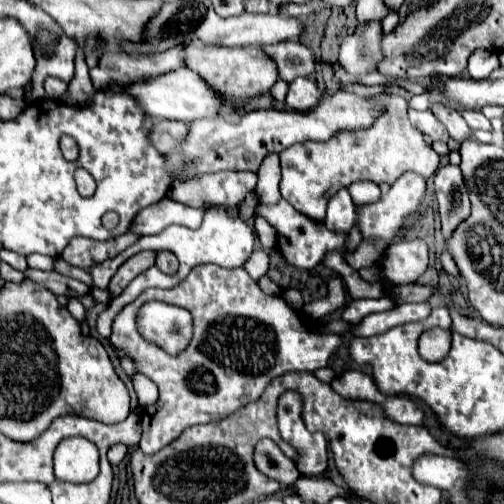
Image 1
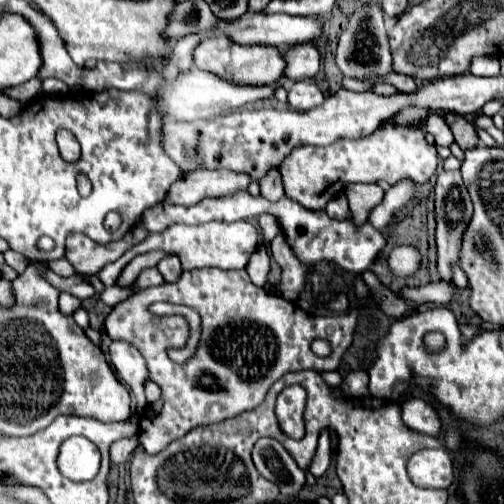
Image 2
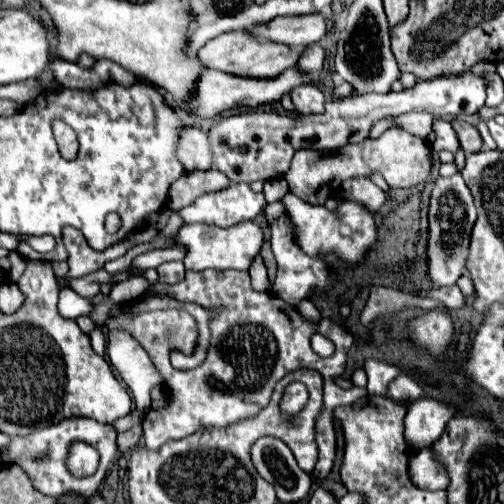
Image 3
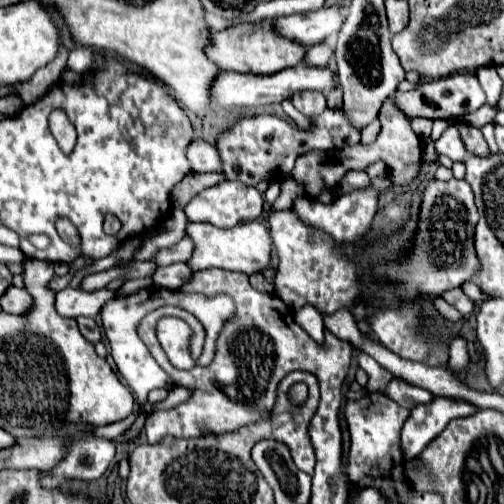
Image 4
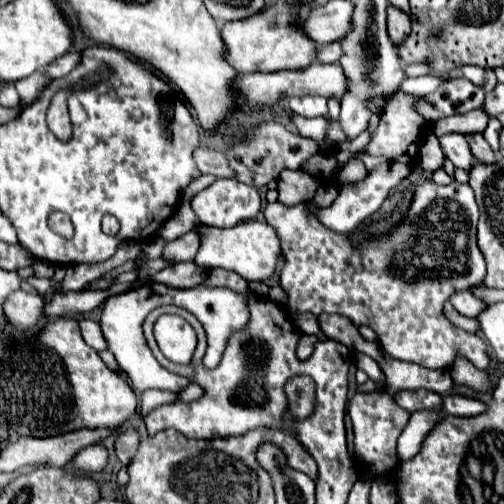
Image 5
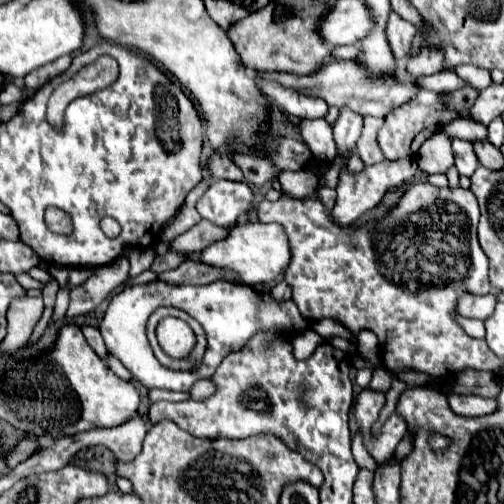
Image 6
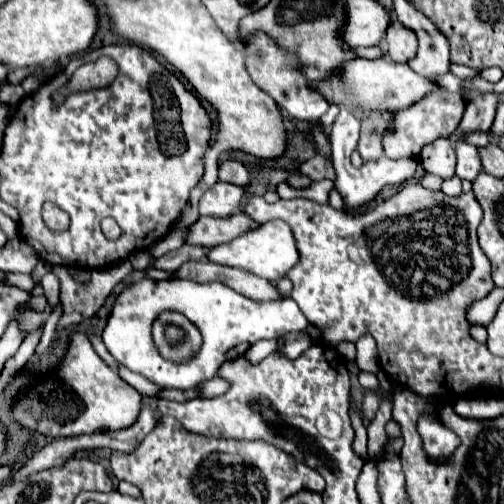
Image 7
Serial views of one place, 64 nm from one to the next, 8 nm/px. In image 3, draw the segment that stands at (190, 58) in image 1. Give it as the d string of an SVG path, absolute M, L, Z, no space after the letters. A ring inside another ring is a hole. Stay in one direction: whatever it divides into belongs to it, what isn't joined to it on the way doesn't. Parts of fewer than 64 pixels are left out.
M248 30L224 32L224 34L208 40L200 48L198 56L206 68L222 70L222 72L236 74L236 76L256 76L256 78L278 76L280 72L296 66L296 62L298 62L298 52L294 52L290 46L276 44L276 42L258 42Z

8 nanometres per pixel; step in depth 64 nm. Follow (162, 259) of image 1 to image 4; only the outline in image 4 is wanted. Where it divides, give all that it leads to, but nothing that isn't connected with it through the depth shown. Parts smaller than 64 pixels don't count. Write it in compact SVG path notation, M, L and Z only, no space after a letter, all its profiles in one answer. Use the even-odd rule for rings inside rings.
M170 264L166 268L158 268L152 276L156 286L164 286L172 290L182 288L190 278L192 278L192 270L188 268L188 264Z

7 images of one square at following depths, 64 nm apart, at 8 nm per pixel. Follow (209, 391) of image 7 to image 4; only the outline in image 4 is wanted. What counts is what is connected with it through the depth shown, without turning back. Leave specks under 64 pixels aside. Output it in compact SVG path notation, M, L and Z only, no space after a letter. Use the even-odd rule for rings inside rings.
M175 386L172 389L175 390L169 390L166 399L153 405L153 411L174 408L178 406L178 404L181 404L182 402L186 401L191 395L191 392L183 387Z

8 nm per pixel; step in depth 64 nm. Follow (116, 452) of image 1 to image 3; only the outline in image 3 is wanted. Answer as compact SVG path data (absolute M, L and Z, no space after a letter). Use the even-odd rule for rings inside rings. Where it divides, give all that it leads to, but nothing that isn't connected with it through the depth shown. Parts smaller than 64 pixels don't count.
M142 424L134 425L130 430L118 434L118 448L126 454L130 448L136 446L142 436Z

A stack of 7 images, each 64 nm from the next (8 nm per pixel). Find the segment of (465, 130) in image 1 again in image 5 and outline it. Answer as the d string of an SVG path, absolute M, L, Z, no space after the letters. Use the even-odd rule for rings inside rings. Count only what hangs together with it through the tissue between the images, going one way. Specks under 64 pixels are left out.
M468 134L466 140L468 140L468 144L472 148L472 154L476 156L478 162L482 162L482 164L496 164L498 162L496 154L492 152L490 144L484 140L482 134Z

